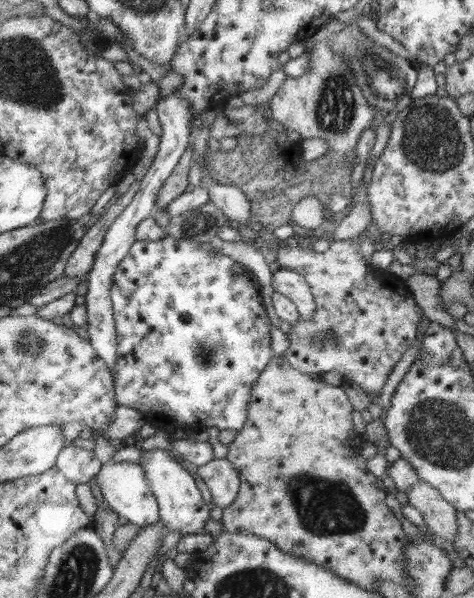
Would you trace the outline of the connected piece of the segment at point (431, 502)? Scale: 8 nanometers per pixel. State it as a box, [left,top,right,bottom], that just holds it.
[406,481,456,544]

